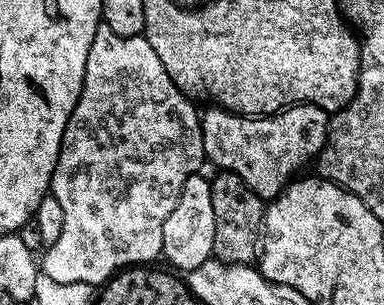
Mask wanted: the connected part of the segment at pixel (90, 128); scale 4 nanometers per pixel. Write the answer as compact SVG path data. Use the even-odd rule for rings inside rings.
M99 24L96 30L96 38L92 38L92 46L88 50L88 62L84 66L84 86L80 90L80 98L68 118L68 126L64 130L64 138L60 146L58 161L54 167L54 176L50 179L50 192L60 202L64 210L64 226L60 238L52 242L46 249L43 256L40 256L41 275L48 278L56 278L56 282L84 282L95 286L105 285L111 276L131 267L146 266L157 261L162 256L162 243L164 242L164 222L172 210L176 210L176 202L184 190L184 182L188 182L190 176L199 171L198 168L206 160L206 151L202 141L202 122L199 109L194 109L195 101L186 96L168 78L168 70L164 70L164 62L156 50L146 41L145 35L121 36L116 34L106 24Z

